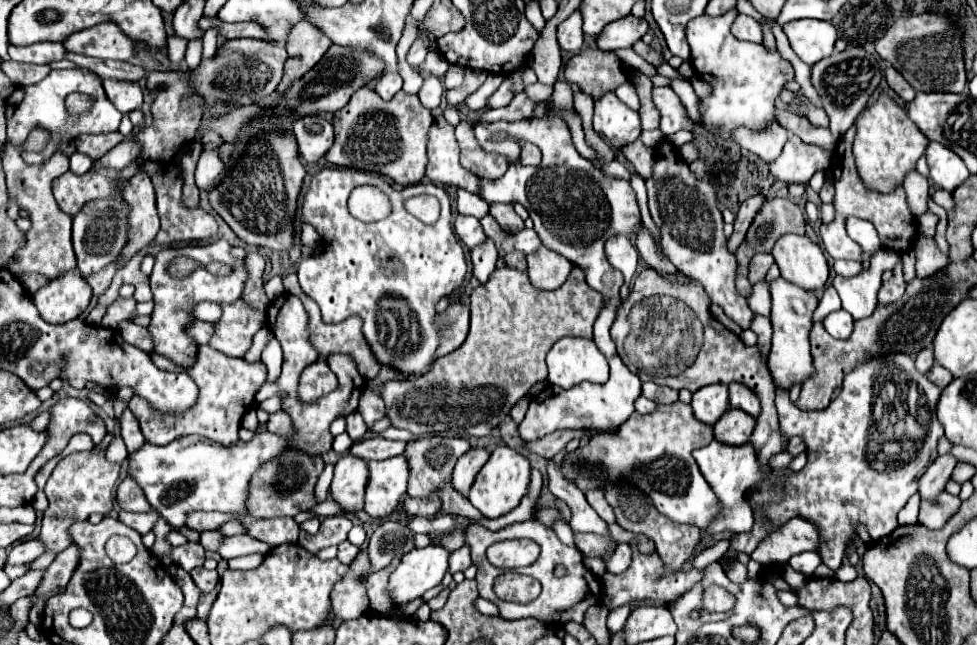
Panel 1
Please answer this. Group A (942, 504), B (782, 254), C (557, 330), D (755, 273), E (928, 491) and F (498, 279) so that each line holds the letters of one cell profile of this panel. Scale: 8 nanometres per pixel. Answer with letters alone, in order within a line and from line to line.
A
B
C F
D
E

